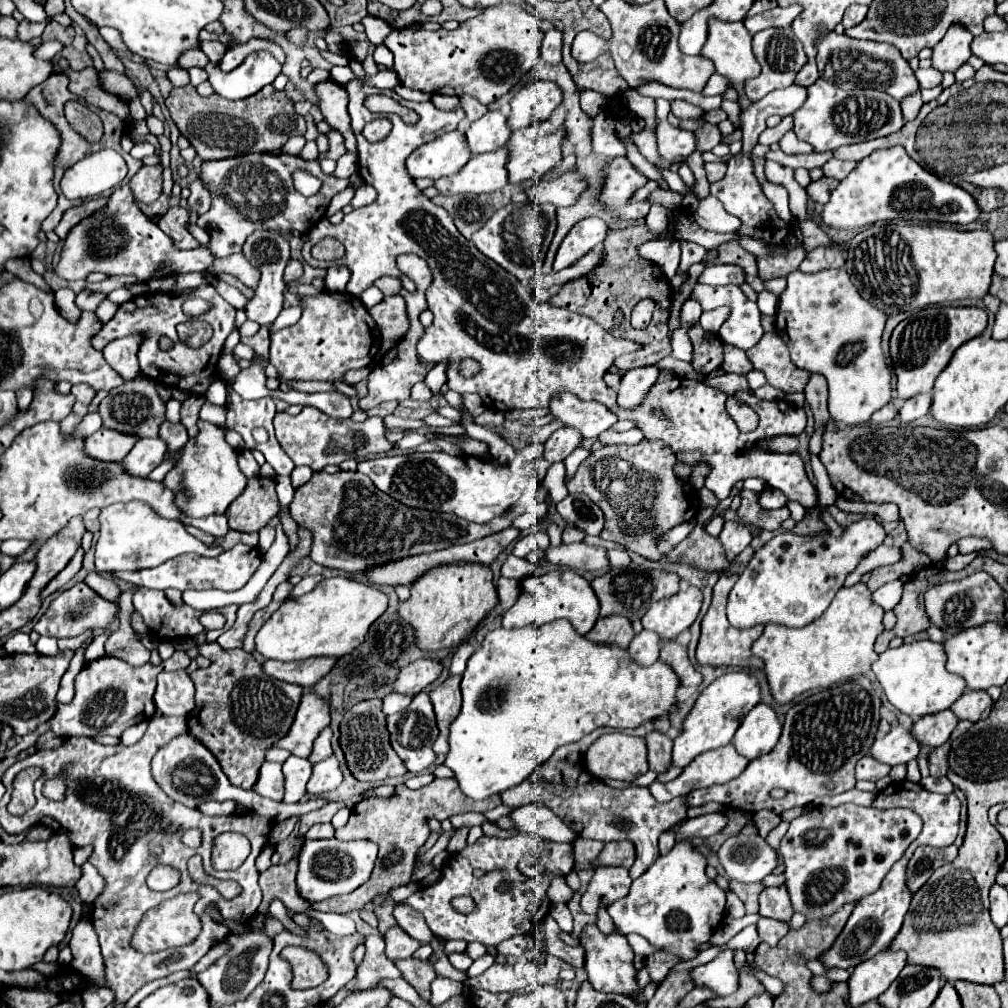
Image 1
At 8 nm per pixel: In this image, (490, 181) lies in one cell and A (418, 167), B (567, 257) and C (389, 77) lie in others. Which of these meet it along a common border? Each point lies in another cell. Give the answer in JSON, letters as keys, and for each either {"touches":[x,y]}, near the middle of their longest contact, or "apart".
{"A":{"touches":[457,171]},"B":"apart","C":"apart"}

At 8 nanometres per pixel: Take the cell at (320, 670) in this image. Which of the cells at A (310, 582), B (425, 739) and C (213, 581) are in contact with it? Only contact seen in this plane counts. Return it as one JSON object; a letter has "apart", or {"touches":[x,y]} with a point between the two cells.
{"A":"apart","B":"apart","C":"apart"}

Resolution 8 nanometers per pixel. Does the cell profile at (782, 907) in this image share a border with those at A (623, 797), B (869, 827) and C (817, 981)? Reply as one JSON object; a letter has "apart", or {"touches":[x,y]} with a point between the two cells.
{"A":"apart","B":{"touches":[789,897]},"C":"apart"}

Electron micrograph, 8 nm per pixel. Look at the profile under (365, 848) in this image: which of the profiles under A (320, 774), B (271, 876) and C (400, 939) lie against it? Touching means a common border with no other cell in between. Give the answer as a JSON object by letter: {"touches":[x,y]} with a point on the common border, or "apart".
{"A":"apart","B":{"touches":[296,884]},"C":"apart"}

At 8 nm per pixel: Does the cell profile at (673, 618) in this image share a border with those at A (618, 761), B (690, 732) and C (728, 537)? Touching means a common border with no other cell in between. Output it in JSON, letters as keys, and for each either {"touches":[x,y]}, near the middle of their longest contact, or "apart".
{"A":"apart","B":"apart","C":"apart"}

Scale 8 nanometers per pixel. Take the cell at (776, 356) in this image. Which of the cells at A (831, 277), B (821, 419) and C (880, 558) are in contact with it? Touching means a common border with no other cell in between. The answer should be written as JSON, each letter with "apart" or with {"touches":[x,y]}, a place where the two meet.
{"A":{"touches":[790,354]},"B":{"touches":[806,382]},"C":"apart"}

